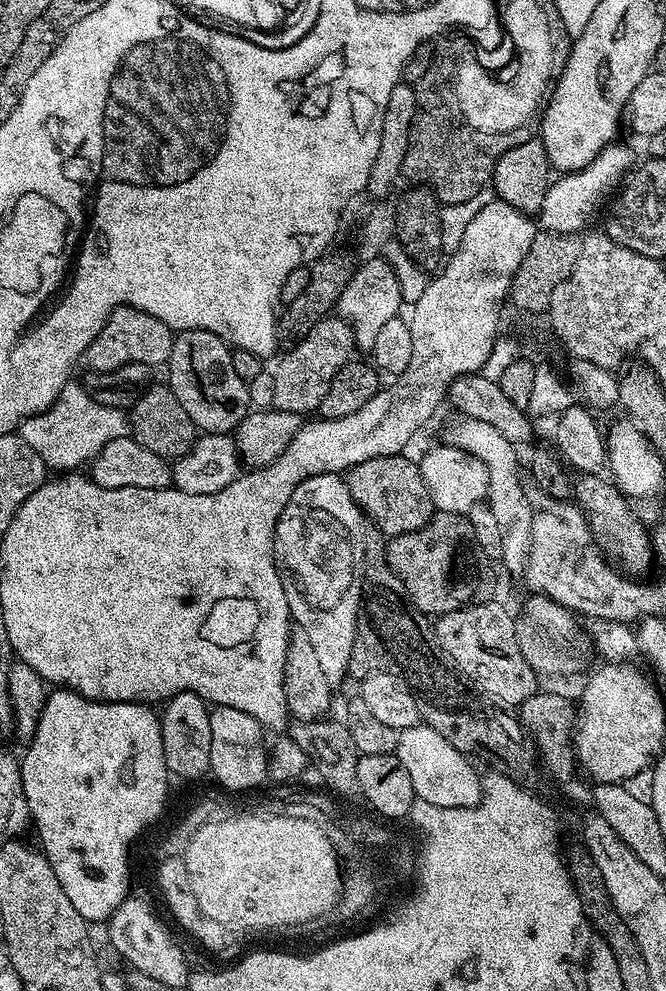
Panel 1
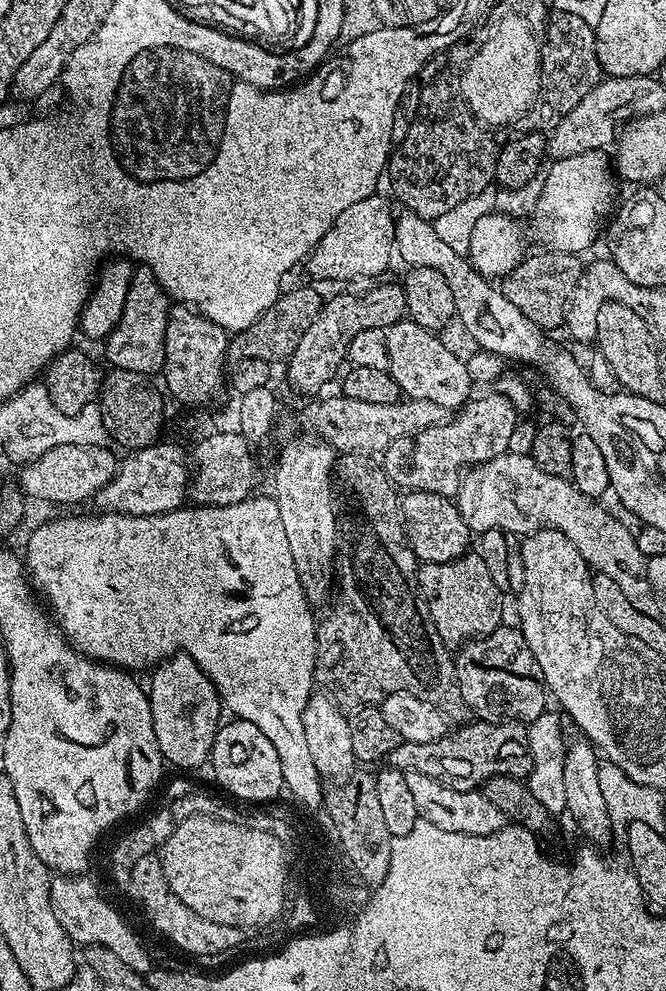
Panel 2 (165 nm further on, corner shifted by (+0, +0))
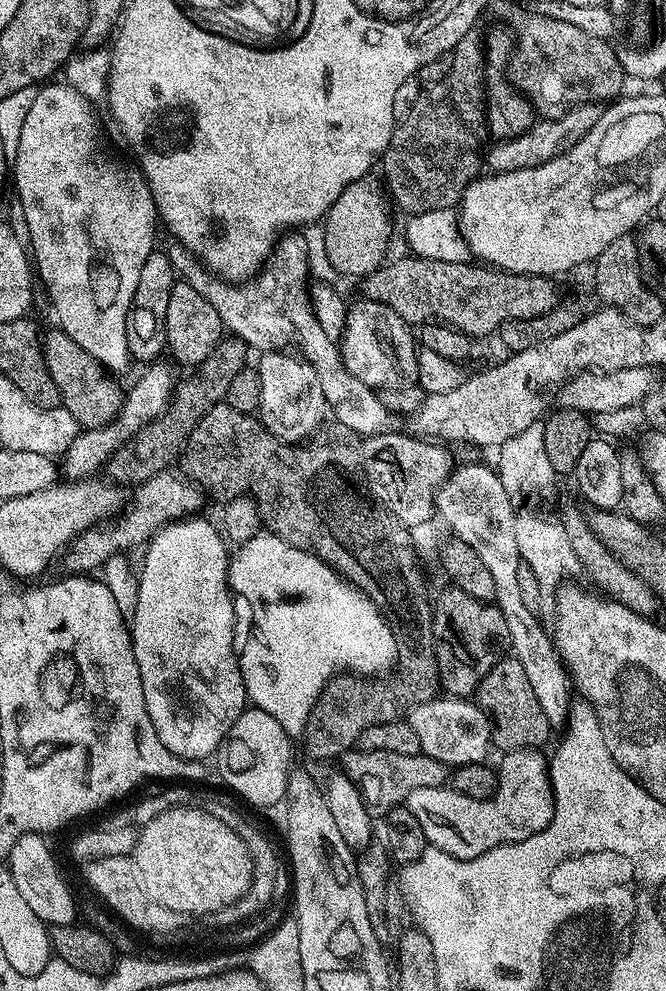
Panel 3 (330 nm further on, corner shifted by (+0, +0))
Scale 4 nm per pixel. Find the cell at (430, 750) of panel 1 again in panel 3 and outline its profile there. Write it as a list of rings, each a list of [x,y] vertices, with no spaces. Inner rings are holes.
[[[516,754],[511,757],[508,772],[496,782],[496,793],[488,800],[466,798],[466,794],[458,794],[451,786],[439,788],[419,788],[408,795],[406,807],[424,831],[425,841],[433,848],[441,848],[459,860],[478,858],[478,854],[486,854],[486,850],[494,850],[494,846],[522,842],[542,830],[552,821],[554,814],[554,798],[552,797],[552,780],[548,777],[548,760],[539,760],[536,754]]]

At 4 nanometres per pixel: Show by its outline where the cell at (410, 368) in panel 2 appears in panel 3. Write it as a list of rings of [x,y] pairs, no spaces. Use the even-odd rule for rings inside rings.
[[[359,298],[351,304],[344,320],[344,334],[338,341],[340,360],[358,382],[373,390],[417,379],[418,340],[413,329],[399,314],[382,302]]]

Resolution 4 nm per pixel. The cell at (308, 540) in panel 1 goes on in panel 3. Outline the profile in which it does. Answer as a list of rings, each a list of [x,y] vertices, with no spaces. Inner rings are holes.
[[[268,350],[261,356],[264,356],[258,363],[262,382],[262,398],[258,409],[261,425],[280,440],[307,440],[326,420],[322,382],[318,382],[314,366],[310,366],[303,356],[288,350]]]

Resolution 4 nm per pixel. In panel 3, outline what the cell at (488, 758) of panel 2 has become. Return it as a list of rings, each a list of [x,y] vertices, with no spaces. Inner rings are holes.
[[[353,750],[344,753],[343,771],[354,782],[369,809],[387,810],[403,805],[408,795],[419,788],[439,788],[449,779],[449,769],[442,762],[418,754],[390,754],[390,750]]]

